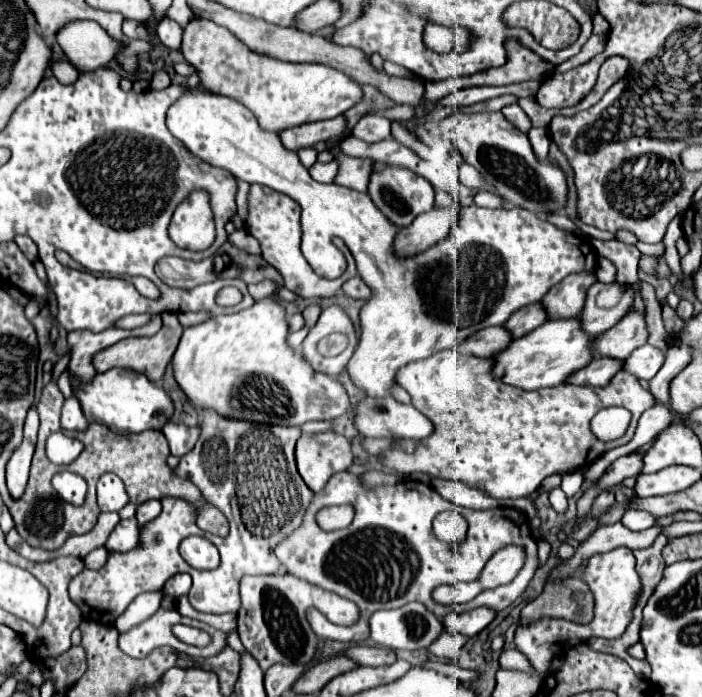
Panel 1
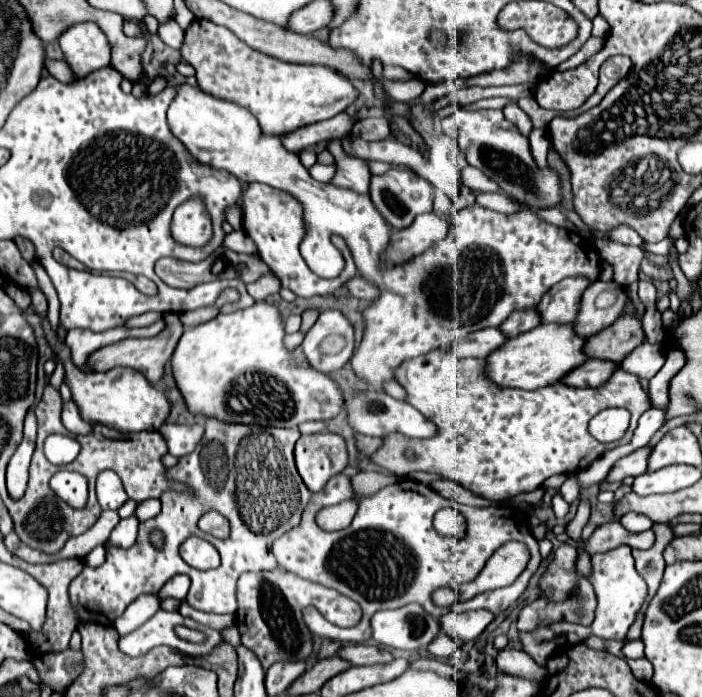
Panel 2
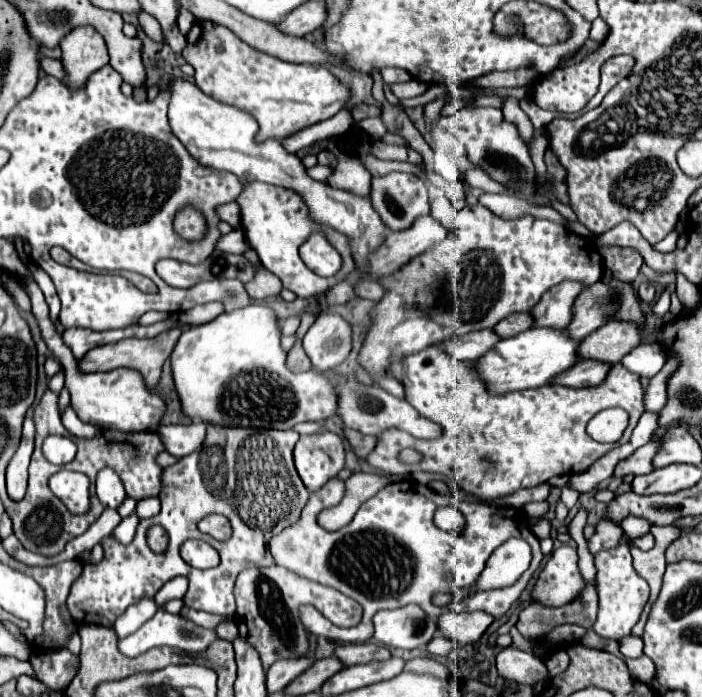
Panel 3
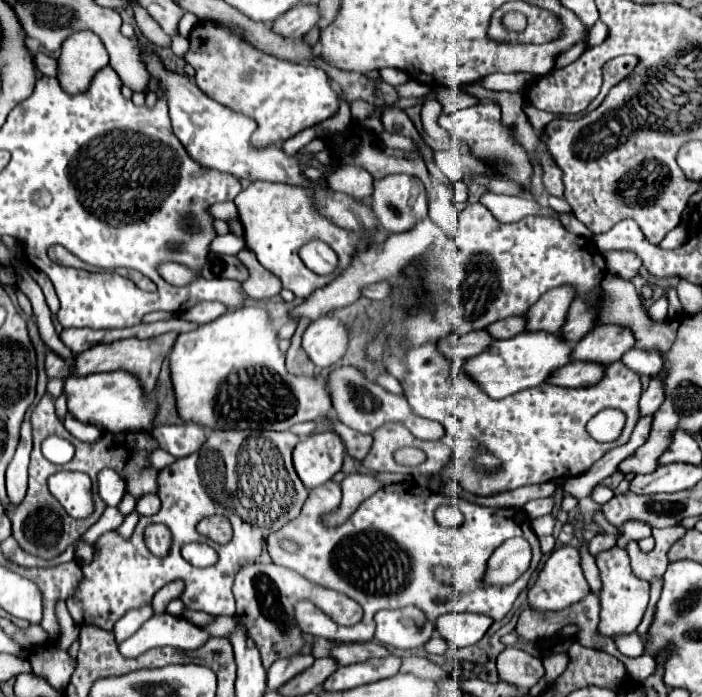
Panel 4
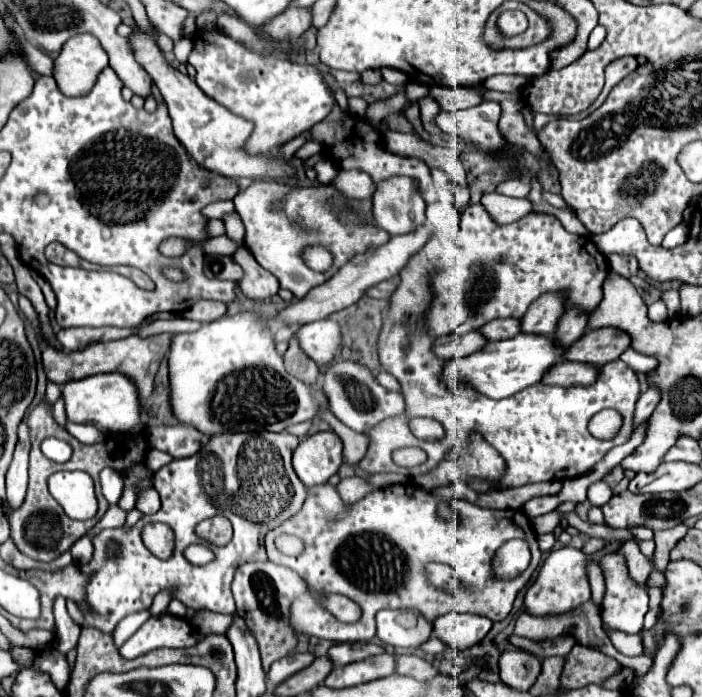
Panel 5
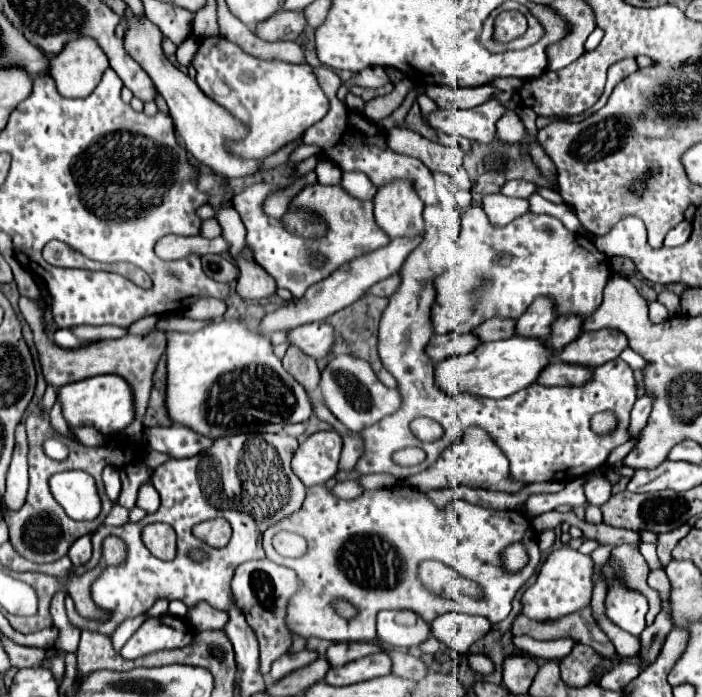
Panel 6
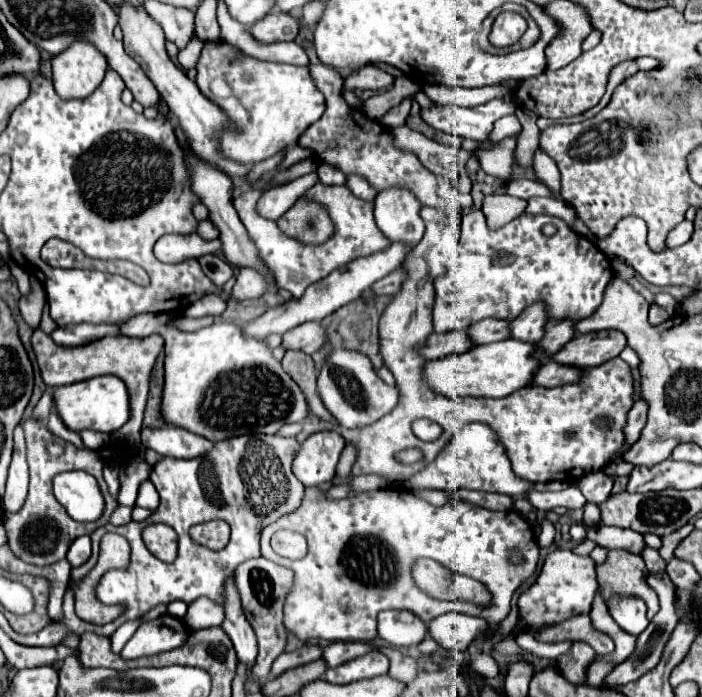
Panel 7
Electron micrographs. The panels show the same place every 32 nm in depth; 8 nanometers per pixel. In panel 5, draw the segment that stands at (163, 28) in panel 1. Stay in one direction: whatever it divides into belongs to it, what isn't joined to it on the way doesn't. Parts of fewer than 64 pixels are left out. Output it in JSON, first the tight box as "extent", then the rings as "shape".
{"extent":[174,38,192,64],"shape":[[[184,38],[184,40],[178,40],[174,44],[174,54],[176,54],[180,64],[188,64],[190,52],[192,52],[192,38]]]}

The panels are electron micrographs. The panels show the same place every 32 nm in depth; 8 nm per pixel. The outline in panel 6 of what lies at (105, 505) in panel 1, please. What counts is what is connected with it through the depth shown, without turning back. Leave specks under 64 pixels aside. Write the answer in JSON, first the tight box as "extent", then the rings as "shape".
{"extent":[102,466,120,502],"shape":[[[106,466],[104,472],[102,472],[102,480],[104,480],[104,486],[106,486],[106,494],[112,502],[118,500],[118,494],[120,494],[120,476],[118,476],[118,470],[112,468],[112,466]]]}

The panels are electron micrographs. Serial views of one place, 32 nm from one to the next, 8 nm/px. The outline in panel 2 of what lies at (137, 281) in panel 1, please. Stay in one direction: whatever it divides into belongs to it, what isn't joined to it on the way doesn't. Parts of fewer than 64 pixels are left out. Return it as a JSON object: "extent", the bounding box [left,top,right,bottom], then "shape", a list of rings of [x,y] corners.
{"extent":[128,274,158,296],"shape":[[[128,274],[128,280],[142,292],[142,294],[148,294],[148,296],[154,296],[158,290],[156,290],[156,284],[152,280],[148,280],[146,276],[134,276],[134,274]]]}

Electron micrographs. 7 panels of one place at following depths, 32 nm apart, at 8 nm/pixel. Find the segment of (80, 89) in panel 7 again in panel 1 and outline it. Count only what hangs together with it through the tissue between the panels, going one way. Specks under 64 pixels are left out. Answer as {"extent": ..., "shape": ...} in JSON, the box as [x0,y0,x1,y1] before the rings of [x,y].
{"extent":[56,20,120,72],"shape":[[[88,20],[66,24],[56,34],[56,42],[64,50],[70,64],[80,72],[90,72],[106,66],[120,50],[116,40],[106,36],[106,32],[96,22]]]}

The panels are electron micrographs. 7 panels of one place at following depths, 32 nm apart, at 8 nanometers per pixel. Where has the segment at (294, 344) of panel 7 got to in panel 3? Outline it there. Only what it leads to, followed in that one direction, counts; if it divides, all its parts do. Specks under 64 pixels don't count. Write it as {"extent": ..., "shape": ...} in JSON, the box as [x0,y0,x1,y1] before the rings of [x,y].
{"extent":[302,312,350,372],"shape":[[[322,312],[304,334],[302,346],[320,372],[336,368],[350,352],[350,326],[338,314]]]}

